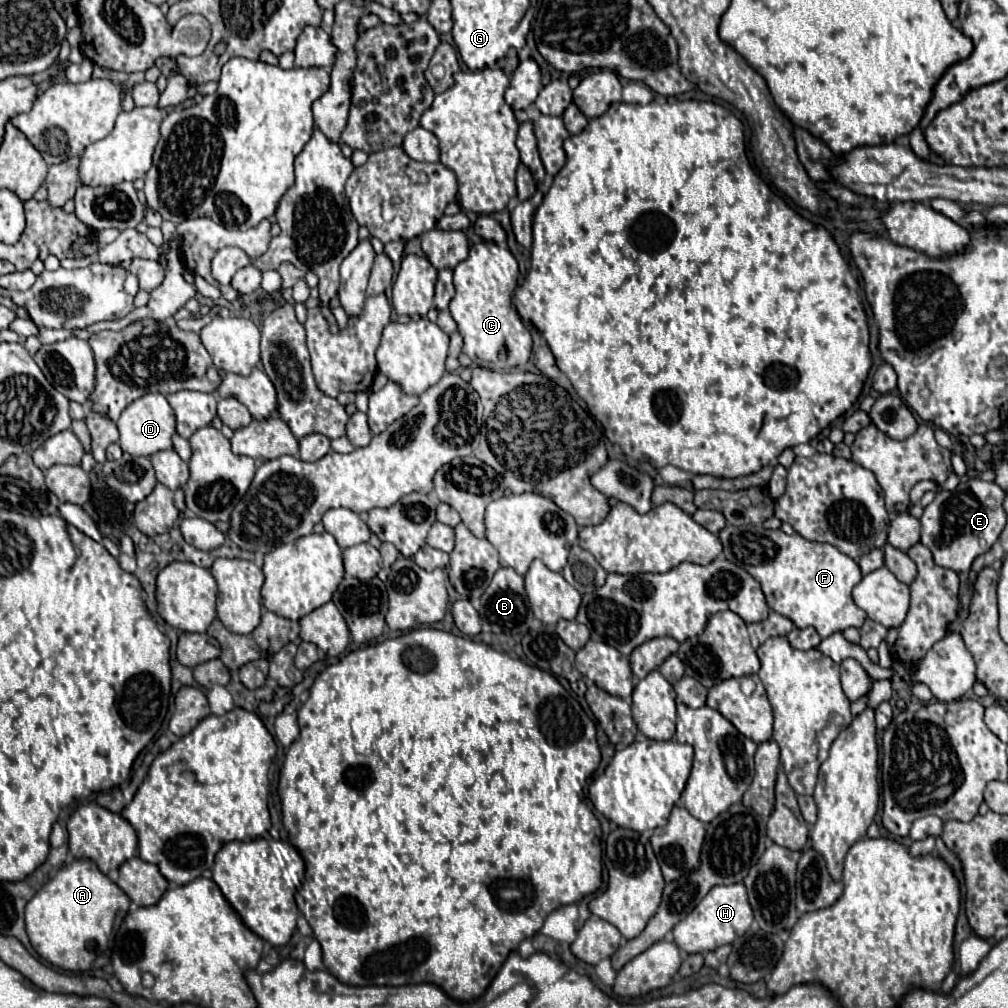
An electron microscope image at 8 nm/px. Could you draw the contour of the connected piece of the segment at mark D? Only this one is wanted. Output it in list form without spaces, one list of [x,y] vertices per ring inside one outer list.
[[[148,392],[146,396],[140,396],[132,404],[128,404],[118,418],[118,430],[120,430],[120,448],[132,456],[152,456],[160,450],[172,448],[172,436],[176,432],[176,416],[172,406],[168,404],[166,396],[158,392]]]

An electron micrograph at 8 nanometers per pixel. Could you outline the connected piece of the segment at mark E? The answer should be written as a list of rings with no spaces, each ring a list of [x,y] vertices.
[[[976,478],[960,482],[954,490],[938,490],[920,518],[920,542],[930,548],[934,562],[954,572],[968,572],[974,558],[988,552],[1006,526],[1006,512],[1002,508],[1004,498],[1006,494],[996,482]]]

